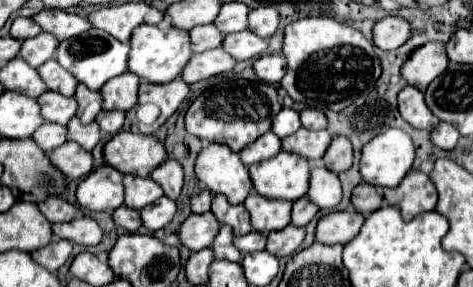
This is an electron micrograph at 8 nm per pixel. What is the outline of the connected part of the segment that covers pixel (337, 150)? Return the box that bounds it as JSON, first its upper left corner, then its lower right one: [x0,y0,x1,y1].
[324,136,354,174]

